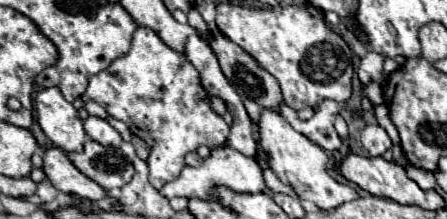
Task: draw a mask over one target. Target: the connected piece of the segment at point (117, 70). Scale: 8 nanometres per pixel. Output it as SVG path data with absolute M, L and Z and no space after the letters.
M146 27L134 31L132 47L126 55L114 59L106 71L90 79L82 99L102 105L108 115L124 121L134 135L150 145L148 167L150 181L156 189L180 175L188 151L196 151L198 145L216 149L226 143L230 133L226 121L212 111L208 93L200 85L198 71L182 53L170 49L152 29Z

